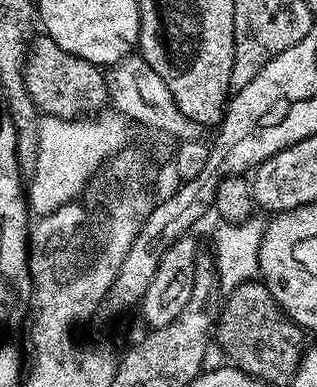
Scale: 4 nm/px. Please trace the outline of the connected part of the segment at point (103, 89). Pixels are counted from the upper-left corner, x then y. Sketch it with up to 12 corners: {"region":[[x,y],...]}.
{"region":[[47,35],[24,82],[37,110],[84,119],[109,102],[105,72]]}

